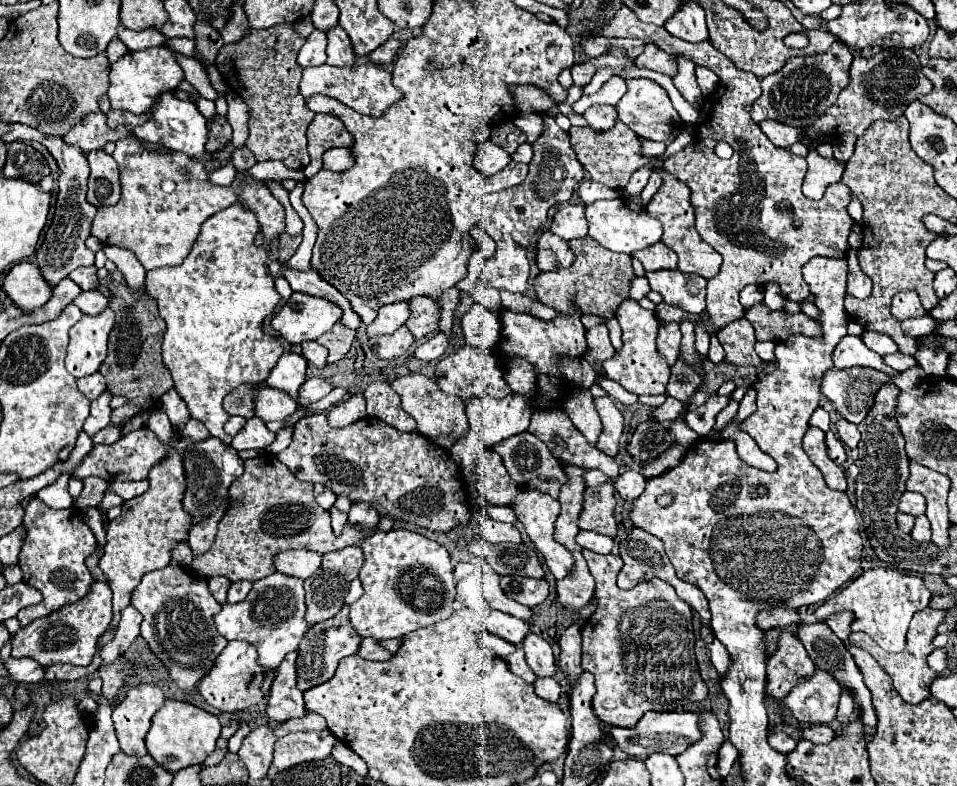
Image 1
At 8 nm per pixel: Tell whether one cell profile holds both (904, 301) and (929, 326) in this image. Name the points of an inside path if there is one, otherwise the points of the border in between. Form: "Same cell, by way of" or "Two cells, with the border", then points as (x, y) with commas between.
Two cells, with the border (902, 321), (911, 318), (922, 318), (923, 316), (926, 316), (928, 313)

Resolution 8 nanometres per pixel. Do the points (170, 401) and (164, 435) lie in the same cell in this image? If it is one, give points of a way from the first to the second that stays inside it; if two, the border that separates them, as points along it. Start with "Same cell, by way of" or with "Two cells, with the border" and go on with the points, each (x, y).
Two cells, with the border (158, 409), (161, 409), (165, 414), (167, 414), (174, 429)

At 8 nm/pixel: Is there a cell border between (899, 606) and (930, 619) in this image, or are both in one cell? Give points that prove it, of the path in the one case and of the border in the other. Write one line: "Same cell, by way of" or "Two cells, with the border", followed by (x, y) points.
Two cells, with the border (852, 632), (864, 632), (883, 650), (890, 653), (899, 653), (905, 649), (906, 635), (913, 616), (928, 607)

